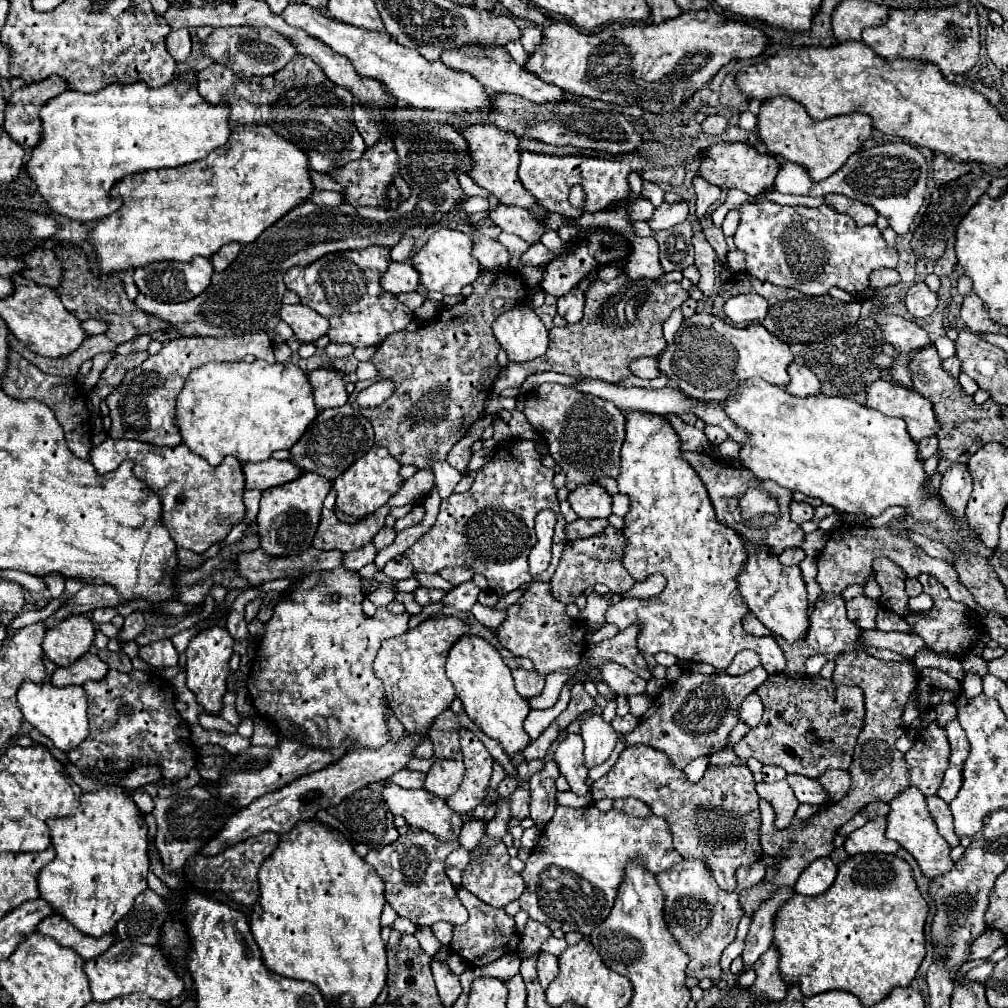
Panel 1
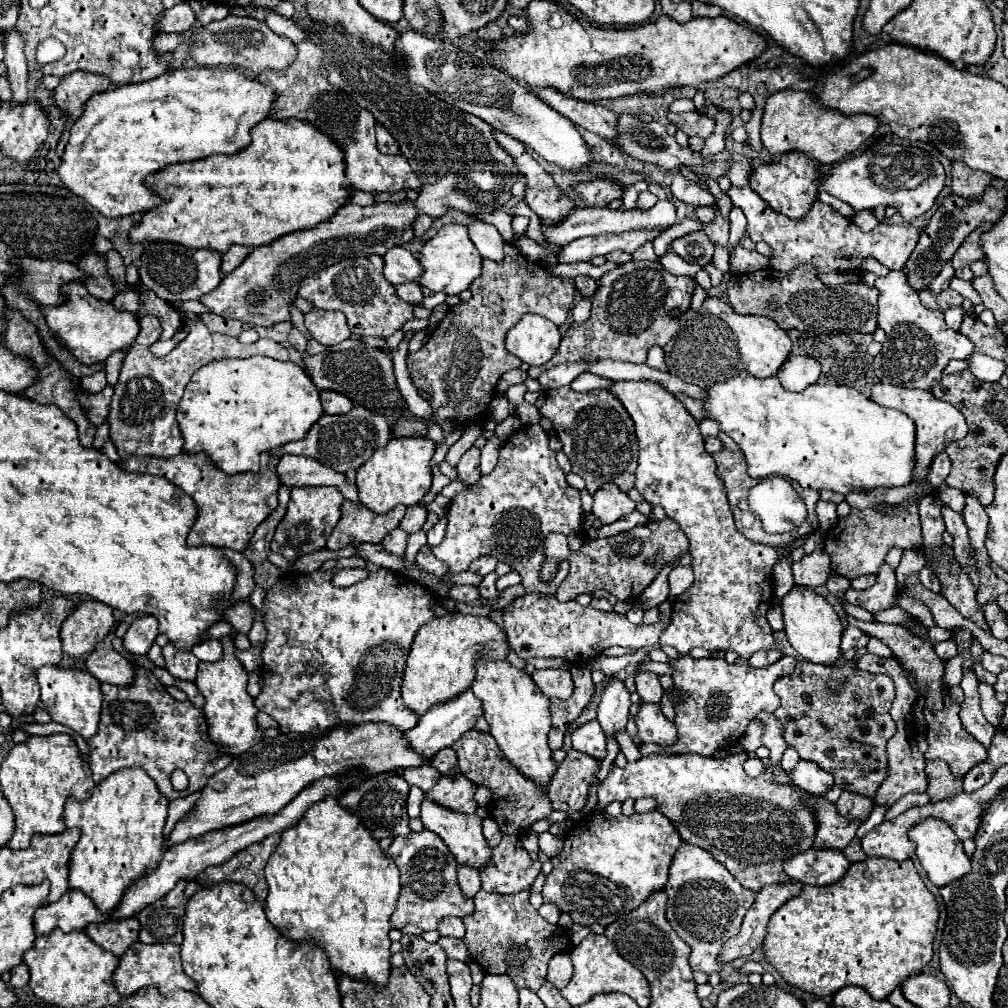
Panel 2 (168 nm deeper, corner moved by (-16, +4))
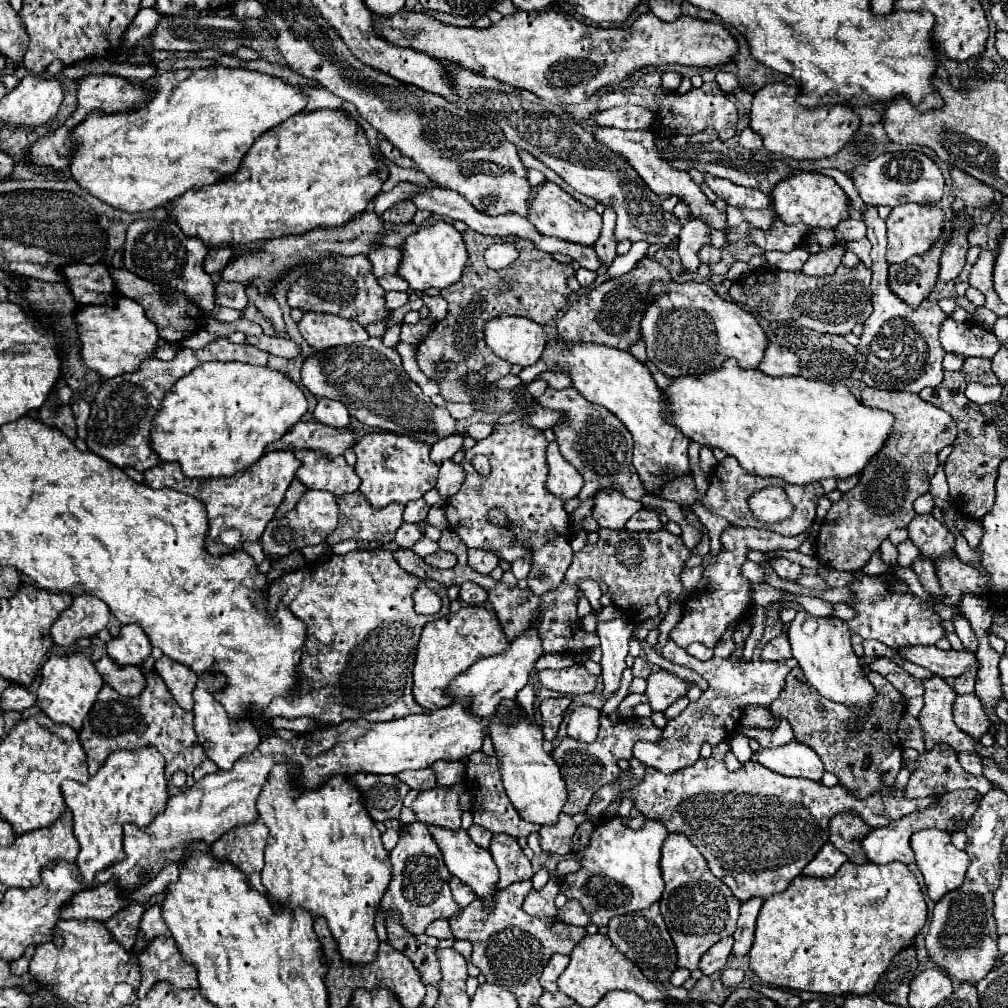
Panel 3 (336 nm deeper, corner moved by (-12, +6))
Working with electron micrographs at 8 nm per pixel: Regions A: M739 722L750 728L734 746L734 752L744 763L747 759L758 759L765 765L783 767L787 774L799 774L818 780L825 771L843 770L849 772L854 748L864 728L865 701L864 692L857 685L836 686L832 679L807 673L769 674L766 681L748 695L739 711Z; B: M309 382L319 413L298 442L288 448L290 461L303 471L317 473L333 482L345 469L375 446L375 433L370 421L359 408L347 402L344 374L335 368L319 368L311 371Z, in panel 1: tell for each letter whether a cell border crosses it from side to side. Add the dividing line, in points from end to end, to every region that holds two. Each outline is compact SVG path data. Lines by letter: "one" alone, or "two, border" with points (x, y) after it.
A: two, border (755, 691), (762, 703), (762, 716), (760, 722), (750, 729)
B: two, border (347, 402), (339, 406), (324, 408), (319, 412)

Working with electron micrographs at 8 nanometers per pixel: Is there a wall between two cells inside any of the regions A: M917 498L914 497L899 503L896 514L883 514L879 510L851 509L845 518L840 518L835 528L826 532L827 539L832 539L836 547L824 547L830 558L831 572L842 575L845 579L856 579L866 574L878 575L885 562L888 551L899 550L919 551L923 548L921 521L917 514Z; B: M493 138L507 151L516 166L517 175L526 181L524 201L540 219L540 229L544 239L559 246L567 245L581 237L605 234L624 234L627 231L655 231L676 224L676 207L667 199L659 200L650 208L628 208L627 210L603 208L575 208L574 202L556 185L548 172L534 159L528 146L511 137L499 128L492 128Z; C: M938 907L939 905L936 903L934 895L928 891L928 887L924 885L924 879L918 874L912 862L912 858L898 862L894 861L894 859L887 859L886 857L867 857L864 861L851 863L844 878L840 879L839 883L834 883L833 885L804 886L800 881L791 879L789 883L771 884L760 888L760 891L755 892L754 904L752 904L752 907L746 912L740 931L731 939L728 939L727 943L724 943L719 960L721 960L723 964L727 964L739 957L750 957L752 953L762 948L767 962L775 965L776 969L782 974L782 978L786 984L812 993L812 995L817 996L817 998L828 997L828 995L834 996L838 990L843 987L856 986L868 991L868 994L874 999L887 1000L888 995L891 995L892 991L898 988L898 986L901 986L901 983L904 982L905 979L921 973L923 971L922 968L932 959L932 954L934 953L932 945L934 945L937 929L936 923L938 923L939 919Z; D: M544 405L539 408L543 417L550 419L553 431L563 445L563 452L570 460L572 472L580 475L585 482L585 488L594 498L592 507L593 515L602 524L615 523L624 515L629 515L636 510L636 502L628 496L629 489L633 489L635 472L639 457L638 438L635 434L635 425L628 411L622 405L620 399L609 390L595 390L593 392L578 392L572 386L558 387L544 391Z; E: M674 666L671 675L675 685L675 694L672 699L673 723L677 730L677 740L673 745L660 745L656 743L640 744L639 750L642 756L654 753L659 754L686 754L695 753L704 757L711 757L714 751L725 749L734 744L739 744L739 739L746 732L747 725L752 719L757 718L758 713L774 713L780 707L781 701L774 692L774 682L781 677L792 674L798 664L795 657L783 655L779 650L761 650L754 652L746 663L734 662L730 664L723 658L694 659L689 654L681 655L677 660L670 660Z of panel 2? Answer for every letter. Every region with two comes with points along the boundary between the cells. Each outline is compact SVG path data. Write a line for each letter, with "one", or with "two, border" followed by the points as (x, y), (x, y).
A: one
B: two, border (575, 208), (555, 223), (540, 220)
C: two, border (805, 886), (797, 895), (793, 895), (786, 900), (769, 917), (761, 947)
D: two, border (626, 492), (615, 483), (606, 482), (593, 496)
E: two, border (783, 655), (767, 666), (754, 667), (745, 663)

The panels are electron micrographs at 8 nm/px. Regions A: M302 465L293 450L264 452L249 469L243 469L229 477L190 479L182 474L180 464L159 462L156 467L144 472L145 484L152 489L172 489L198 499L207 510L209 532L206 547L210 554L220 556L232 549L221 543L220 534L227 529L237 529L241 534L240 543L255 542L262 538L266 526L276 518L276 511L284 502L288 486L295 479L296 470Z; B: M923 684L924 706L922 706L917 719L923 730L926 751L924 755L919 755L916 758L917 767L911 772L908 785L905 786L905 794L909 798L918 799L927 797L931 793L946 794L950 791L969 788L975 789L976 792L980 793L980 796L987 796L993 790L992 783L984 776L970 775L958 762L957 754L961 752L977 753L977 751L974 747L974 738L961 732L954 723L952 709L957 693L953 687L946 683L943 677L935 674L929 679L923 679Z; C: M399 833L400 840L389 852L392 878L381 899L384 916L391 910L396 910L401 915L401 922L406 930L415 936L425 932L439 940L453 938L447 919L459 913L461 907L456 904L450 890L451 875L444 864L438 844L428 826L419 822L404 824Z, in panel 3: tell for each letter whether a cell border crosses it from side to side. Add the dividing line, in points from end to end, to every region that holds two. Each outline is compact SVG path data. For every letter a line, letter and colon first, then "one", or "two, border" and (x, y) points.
A: one
B: two, border (926, 750), (934, 744), (943, 742), (949, 744), (956, 754)
C: two, border (446, 920), (444, 918), (436, 918), (425, 931)

